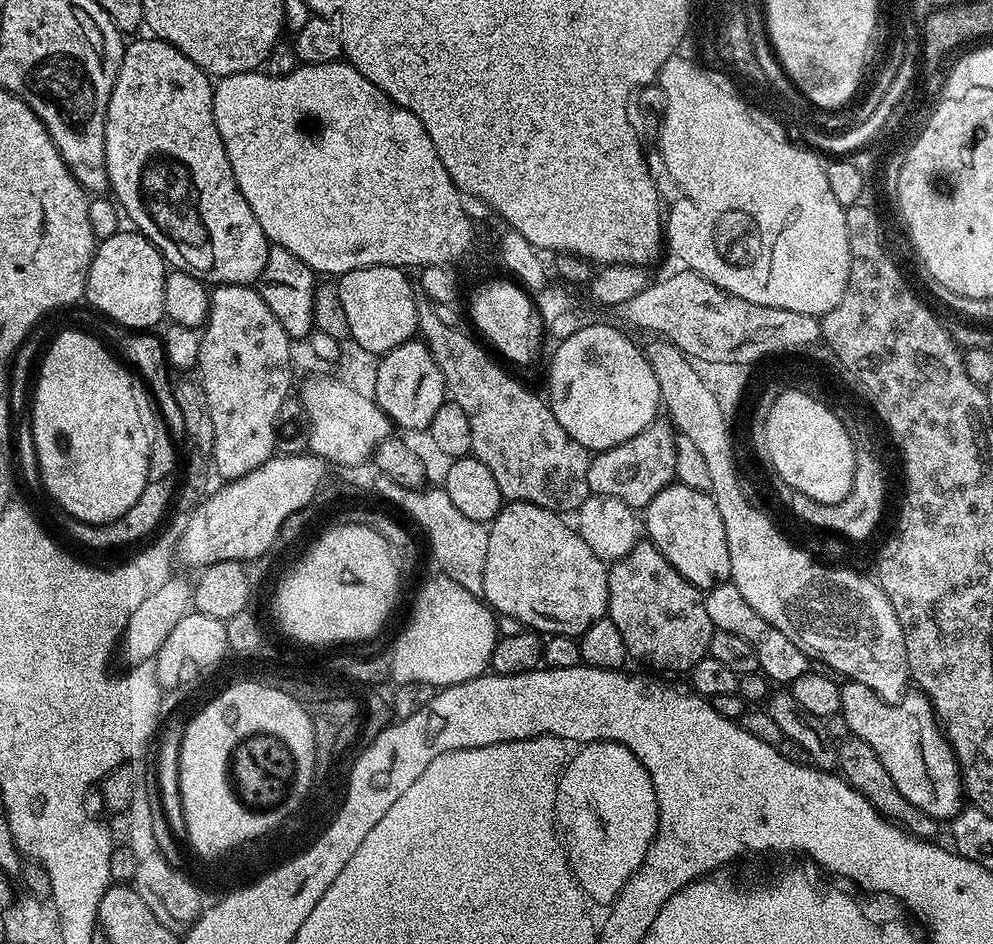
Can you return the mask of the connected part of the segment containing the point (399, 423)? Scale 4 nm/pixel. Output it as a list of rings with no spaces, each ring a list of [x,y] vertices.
[[[413,338],[402,346],[383,353],[375,365],[377,381],[374,387],[376,405],[381,408],[397,429],[409,428],[416,432],[427,429],[438,414],[438,406],[446,402],[446,391],[442,370],[435,361],[424,340]]]

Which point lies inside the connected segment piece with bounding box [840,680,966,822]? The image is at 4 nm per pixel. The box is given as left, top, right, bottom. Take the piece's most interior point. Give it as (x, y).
(907, 737)

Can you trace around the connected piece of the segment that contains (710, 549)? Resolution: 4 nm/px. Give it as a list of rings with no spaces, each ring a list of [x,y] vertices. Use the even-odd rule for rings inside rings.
[[[679,482],[669,484],[643,509],[642,528],[652,545],[668,559],[670,566],[674,566],[674,570],[678,570],[678,574],[696,588],[707,590],[729,579],[730,550],[726,546],[726,530],[722,526],[722,514],[718,514],[718,506],[709,493],[687,488]]]

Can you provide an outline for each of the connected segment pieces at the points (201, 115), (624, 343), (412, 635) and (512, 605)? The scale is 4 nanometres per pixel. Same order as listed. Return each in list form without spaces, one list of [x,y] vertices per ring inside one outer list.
[[[147,38],[148,40],[136,40],[129,43],[124,49],[124,57],[120,63],[120,69],[114,82],[114,90],[110,94],[110,102],[106,110],[106,174],[108,175],[108,187],[115,203],[122,209],[123,215],[132,219],[131,227],[141,232],[147,240],[161,252],[165,261],[175,271],[190,274],[195,280],[199,280],[208,286],[217,284],[247,284],[255,285],[260,279],[262,270],[266,266],[266,258],[270,241],[268,236],[258,226],[258,218],[254,218],[254,210],[242,198],[242,190],[238,190],[238,182],[234,178],[234,170],[230,170],[230,158],[226,158],[226,146],[218,134],[218,126],[214,122],[214,110],[212,109],[213,81],[208,73],[203,72],[186,54],[182,54],[174,46],[170,46],[164,40]]]
[[[588,322],[578,330],[578,334],[559,341],[555,347],[552,365],[548,368],[546,400],[559,425],[574,442],[596,454],[605,452],[634,438],[657,419],[656,411],[659,413],[662,408],[658,378],[654,378],[654,370],[647,355],[630,337],[623,336],[618,329],[608,324]]]
[[[436,574],[420,588],[416,601],[412,604],[412,613],[408,616],[408,625],[395,637],[396,659],[392,670],[398,680],[397,685],[404,683],[430,683],[436,690],[448,688],[451,684],[461,684],[485,675],[489,671],[494,654],[494,646],[498,639],[497,617],[493,609],[480,596],[470,594],[458,582],[448,576]]]
[[[505,503],[504,507],[500,509],[500,513],[496,515],[496,519],[491,521],[488,530],[488,549],[486,550],[486,570],[484,571],[482,596],[499,615],[510,615],[510,617],[516,618],[518,622],[524,624],[525,629],[535,630],[540,634],[579,637],[580,633],[585,632],[591,624],[605,619],[608,611],[608,568],[605,561],[596,557],[594,550],[590,550],[590,546],[586,546],[586,542],[582,542],[582,538],[576,533],[575,527],[569,521],[567,524],[564,520],[567,519],[563,515],[550,509],[539,508],[538,505]]]

